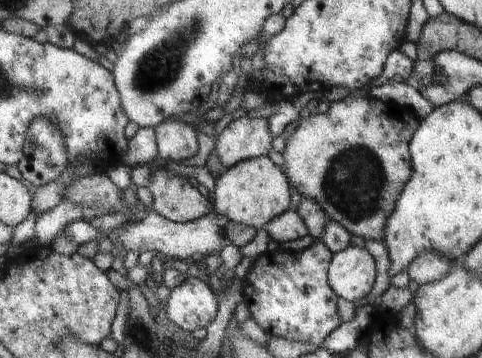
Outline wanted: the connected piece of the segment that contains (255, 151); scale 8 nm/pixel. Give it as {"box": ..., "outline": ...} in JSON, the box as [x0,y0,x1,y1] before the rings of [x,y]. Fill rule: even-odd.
{"box":[215,116,274,170],"outline":[[[243,116],[232,121],[215,142],[222,170],[256,157],[268,156],[274,149],[270,118]]]}

